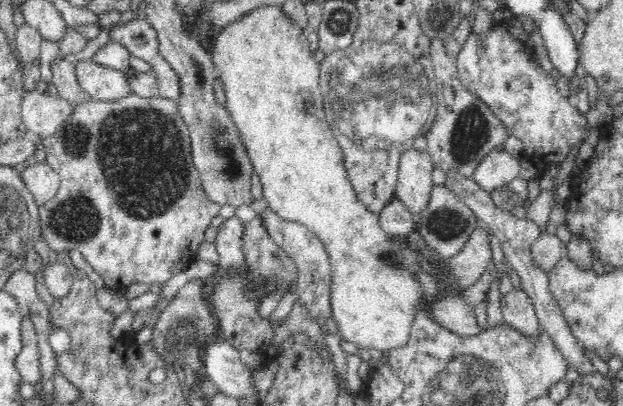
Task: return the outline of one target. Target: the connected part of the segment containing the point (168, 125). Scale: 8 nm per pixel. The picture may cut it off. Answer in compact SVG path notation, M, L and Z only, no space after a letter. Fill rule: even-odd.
M132 92L121 100L101 101L91 99L87 104L76 105L73 108L72 115L56 129L53 137L43 140L46 151L45 162L55 169L55 172L59 175L60 189L53 198L38 206L39 230L37 239L43 239L45 243L49 244L53 252L62 253L69 252L70 249L77 249L79 253L82 253L85 261L93 267L93 271L101 275L109 289L122 290L133 285L133 283L146 283L151 286L169 281L175 273L183 271L183 268L196 258L197 249L204 241L205 231L211 227L211 221L213 221L213 217L218 215L220 209L220 205L209 199L207 192L201 185L202 182L191 155L189 135L190 131L178 112L178 105L175 100L161 98L159 95L143 98ZM93 183L97 183L95 193L91 193L91 187L95 187Z

